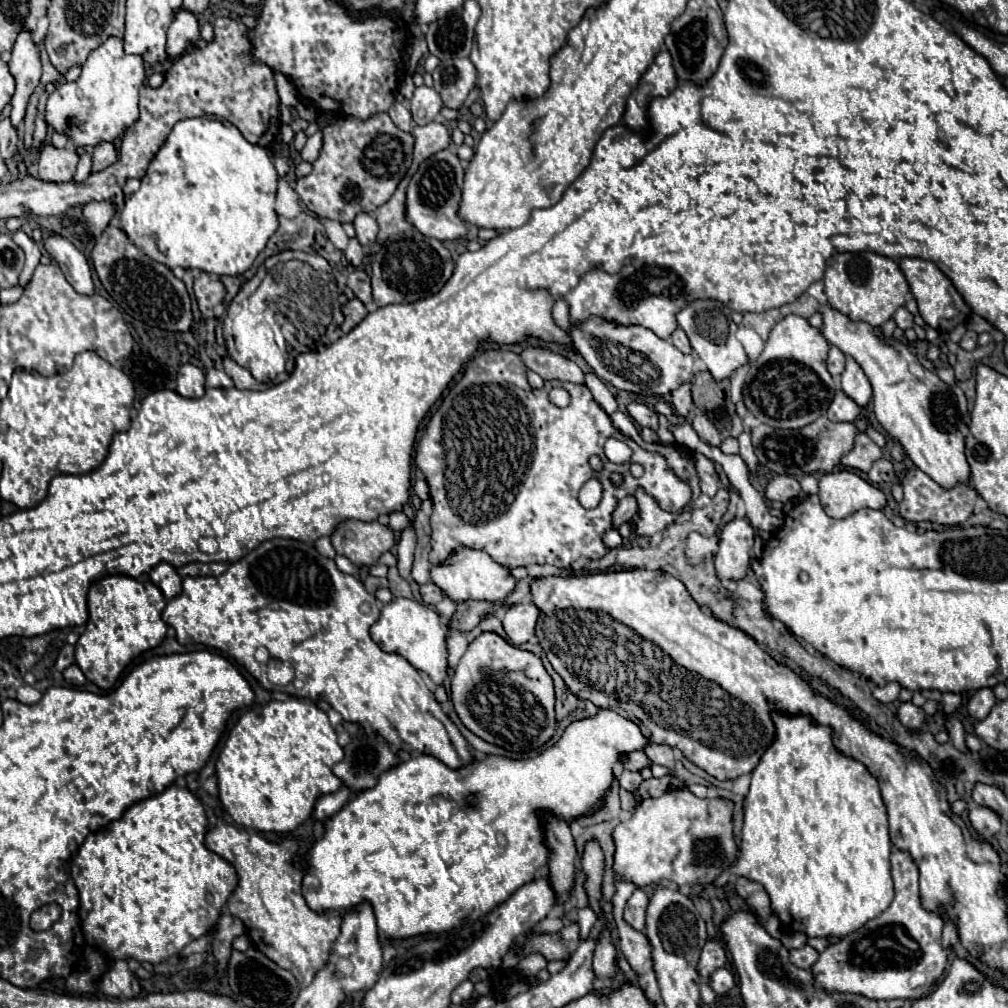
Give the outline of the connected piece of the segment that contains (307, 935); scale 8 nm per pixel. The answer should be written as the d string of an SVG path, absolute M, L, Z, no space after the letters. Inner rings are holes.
M218 820L218 826L208 830L206 844L238 872L238 886L228 898L228 910L244 922L254 948L274 960L280 968L290 970L302 986L308 986L314 974L328 962L332 944L340 932L342 916L338 910L314 912L306 904L302 896L304 872L292 864L292 858L298 852L296 840L288 840L286 846L272 844L258 832L246 832L244 828Z

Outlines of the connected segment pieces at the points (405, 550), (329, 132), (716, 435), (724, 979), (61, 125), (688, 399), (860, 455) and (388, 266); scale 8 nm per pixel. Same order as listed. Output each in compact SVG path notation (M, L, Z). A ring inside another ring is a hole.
M406 506L406 510L403 511L408 516L410 524L408 524L408 528L402 530L402 536L398 540L398 570L400 570L400 576L402 578L408 578L410 576L410 570L412 570L412 554L414 554L414 548L416 548L414 508L412 506Z
M386 112L370 116L370 120L354 120L342 116L324 130L324 140L312 172L298 180L296 192L300 200L318 216L338 222L352 222L358 212L374 212L388 202L398 182L412 162L414 138L394 126Z
M698 414L694 420L692 420L692 428L696 430L696 434L700 436L702 442L710 444L710 446L720 446L724 436L714 428L714 424L704 416L704 414Z
M718 968L718 970L710 976L710 988L712 988L718 996L726 994L732 986L734 986L734 976L732 976L726 968Z
M110 36L106 38L96 50L90 52L86 64L82 66L82 76L76 82L62 82L56 86L56 90L50 94L46 104L46 124L52 126L56 132L68 134L70 142L74 146L94 148L98 142L114 142L118 136L124 134L126 128L130 128L138 120L138 90L146 82L146 70L142 56L130 56L124 52L124 40Z
M682 384L678 390L672 392L672 408L678 416L688 418L692 410L692 396L690 396L690 384Z
M860 432L856 436L854 448L846 456L842 456L842 464L848 466L848 468L856 468L856 470L862 470L862 472L870 472L872 464L876 460L880 460L882 456L884 456L882 450L868 438L868 434Z
M418 230L402 232L394 238L388 238L382 248L382 256L372 262L372 296L378 306L416 302L428 294L438 292L444 282L452 276L454 262L450 252L440 240L424 238ZM412 254L412 260L402 260L402 256Z

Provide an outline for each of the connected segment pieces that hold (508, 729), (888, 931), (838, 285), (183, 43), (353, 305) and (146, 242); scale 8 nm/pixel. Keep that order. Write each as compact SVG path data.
M493 632L482 633L482 638L470 642L466 654L460 658L452 676L452 704L462 724L486 742L502 746L510 752L526 752L540 748L552 738L556 730L554 716L554 686L552 678L542 666L540 658L532 652L521 650Z
M892 848L892 878L896 896L890 908L820 954L812 966L818 988L862 994L876 1000L918 1000L942 980L950 954L950 948L942 948L944 920L938 912L922 908L918 866L906 850Z
M842 252L830 256L822 282L828 304L834 310L846 314L850 320L864 320L872 326L882 326L890 320L896 308L904 306L904 296L910 290L898 262L874 252Z
M180 10L168 28L168 42L166 42L168 58L182 56L186 50L190 50L196 44L198 38L200 38L198 16L188 10Z
M352 298L348 304L342 306L342 312L344 312L344 324L340 326L344 332L350 332L356 324L362 322L362 318L368 314L368 310L364 308L364 304L358 300L358 298Z
M216 116L180 120L166 138L166 144L150 162L140 190L126 200L124 210L120 212L122 230L136 248L144 250L152 260L158 260L168 268L182 266L218 276L238 276L252 266L268 238L278 228L278 216L274 212L276 186L278 174L266 148L250 144L236 126Z

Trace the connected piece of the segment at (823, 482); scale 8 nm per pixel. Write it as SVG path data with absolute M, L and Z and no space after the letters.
M848 470L824 474L820 478L818 496L826 514L832 518L846 518L862 508L880 510L886 506L886 496L882 490Z

